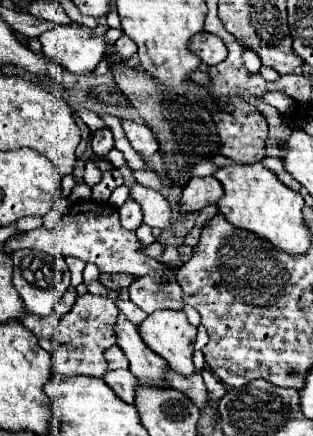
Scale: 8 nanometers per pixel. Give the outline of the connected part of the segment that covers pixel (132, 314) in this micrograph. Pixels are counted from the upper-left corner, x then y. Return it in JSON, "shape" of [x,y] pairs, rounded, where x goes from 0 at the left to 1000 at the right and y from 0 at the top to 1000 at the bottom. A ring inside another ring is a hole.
{"shape":[[[377,688],[371,702],[377,702],[377,711],[396,716],[403,729],[409,729],[415,739],[428,739],[435,748],[447,748],[447,743],[460,739],[460,729],[473,725],[460,711],[447,711],[447,706],[441,706],[428,693],[415,693],[415,688],[403,688],[403,693],[396,693],[396,688]]]}

